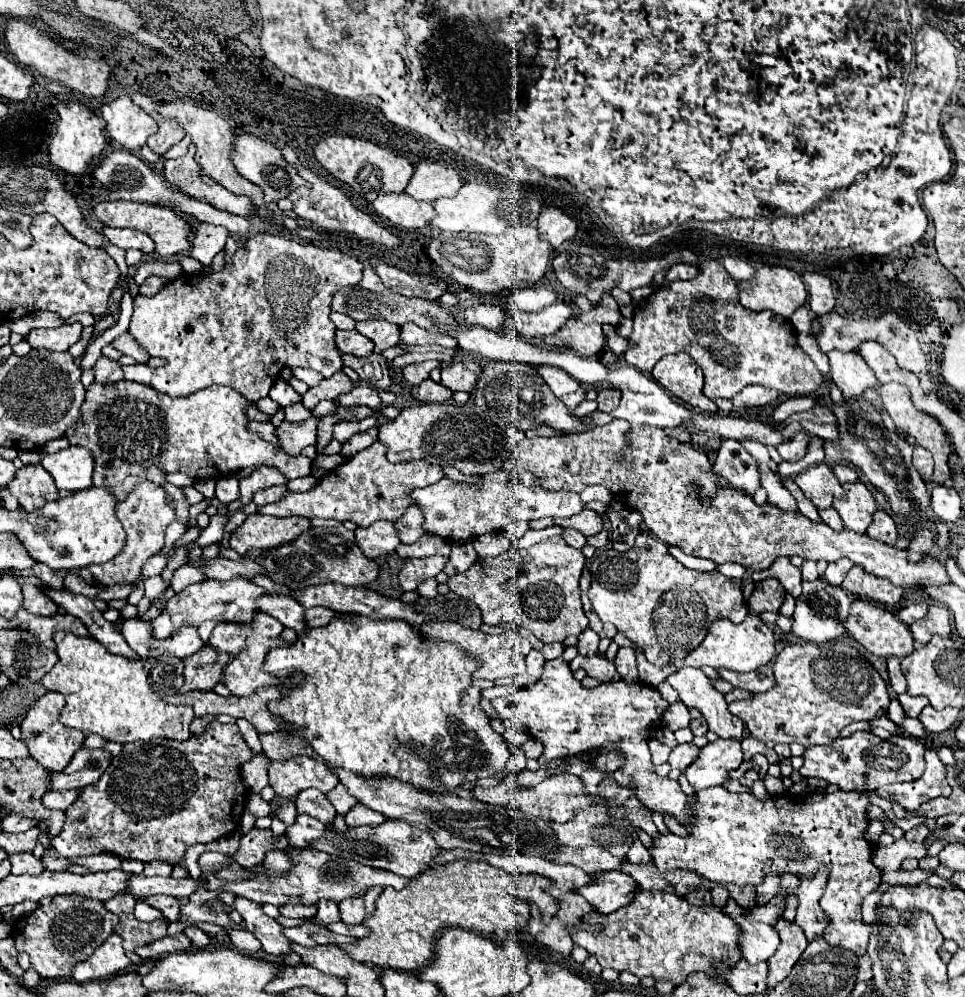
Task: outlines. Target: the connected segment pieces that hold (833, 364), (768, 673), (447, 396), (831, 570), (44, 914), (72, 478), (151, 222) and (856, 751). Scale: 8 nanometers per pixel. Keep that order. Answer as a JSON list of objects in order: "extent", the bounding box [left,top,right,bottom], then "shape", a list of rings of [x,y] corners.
[{"extent":[830,351,878,397],"shape":[[[830,351],[830,375],[844,397],[860,397],[866,387],[878,387],[878,379],[856,351]]]},{"extent":[718,665,774,693],"shape":[[[762,665],[756,671],[750,673],[736,673],[730,669],[718,669],[718,675],[728,681],[730,685],[734,685],[736,689],[746,689],[752,693],[758,691],[768,691],[774,685],[774,675],[772,675],[772,665]]]},{"extent":[412,379,452,403],"shape":[[[426,379],[424,383],[412,387],[412,397],[420,403],[444,403],[452,399],[452,391],[440,383],[434,383],[432,379]]]},{"extent":[824,559,852,585],"shape":[[[838,559],[834,563],[828,563],[828,567],[824,571],[824,579],[832,585],[840,585],[844,581],[846,573],[850,571],[850,567],[852,567],[850,559]]]},{"extent":[12,895,118,979],"shape":[[[56,895],[50,905],[20,917],[12,925],[12,937],[18,951],[30,955],[32,967],[42,979],[68,977],[76,963],[88,959],[100,943],[104,943],[118,923],[118,917],[106,911],[102,901],[92,901],[76,895]]]},{"extent":[38,447,94,491],"shape":[[[66,447],[56,453],[38,449],[38,453],[42,455],[40,465],[52,475],[58,489],[82,491],[92,487],[94,459],[84,447]]]},{"extent":[94,201,190,257],"shape":[[[102,201],[94,205],[94,215],[108,227],[132,227],[148,233],[156,243],[156,253],[160,257],[172,257],[190,247],[190,241],[188,241],[190,223],[170,209],[150,205],[150,203],[134,203],[134,201]]]},{"extent":[800,731,924,791],"shape":[[[858,731],[846,739],[836,739],[830,745],[814,745],[804,751],[804,765],[800,767],[802,777],[822,777],[832,785],[838,785],[842,791],[876,791],[890,783],[914,781],[924,773],[924,743],[912,739],[910,735],[892,735],[888,739],[876,737],[872,731]]]}]

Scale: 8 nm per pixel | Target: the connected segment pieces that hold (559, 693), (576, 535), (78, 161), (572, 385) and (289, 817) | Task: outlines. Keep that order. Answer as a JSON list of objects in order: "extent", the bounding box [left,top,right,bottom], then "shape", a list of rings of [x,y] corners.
[{"extent":[490,657,688,827],"shape":[[[558,657],[546,661],[544,673],[536,683],[518,689],[514,695],[496,697],[490,703],[500,719],[522,723],[532,733],[532,737],[536,737],[544,745],[544,753],[538,759],[542,767],[546,767],[556,757],[582,755],[594,749],[620,753],[626,762],[614,773],[618,785],[628,787],[630,781],[636,781],[636,795],[648,809],[662,815],[670,813],[684,827],[688,827],[688,797],[680,789],[678,781],[656,775],[648,747],[650,737],[646,737],[646,731],[658,731],[662,727],[662,713],[668,709],[668,701],[662,699],[658,689],[648,687],[640,681],[626,683],[622,679],[612,683],[600,683],[594,689],[586,689],[580,681],[573,678],[569,664],[562,661],[562,657]]]},{"extent":[562,529,587,551],"shape":[[[564,529],[562,536],[570,546],[580,551],[587,544],[587,538],[575,529]]]},{"extent":[50,101,106,175],"shape":[[[62,101],[56,105],[56,109],[58,109],[60,121],[56,127],[56,135],[50,143],[50,161],[68,173],[84,175],[90,171],[94,159],[98,159],[106,147],[106,137],[102,131],[106,127],[106,123],[94,111],[86,109],[84,105],[76,103],[76,101]]]},{"extent":[538,365,580,397],"shape":[[[538,365],[538,373],[542,375],[542,379],[548,383],[548,387],[552,389],[552,393],[556,397],[562,397],[562,395],[568,395],[568,393],[574,393],[580,383],[574,381],[564,369],[560,367],[554,367],[554,365]]]},{"extent":[272,805,296,825],"shape":[[[280,805],[276,813],[272,813],[272,817],[280,819],[284,825],[292,825],[296,819],[296,807],[294,805]]]}]

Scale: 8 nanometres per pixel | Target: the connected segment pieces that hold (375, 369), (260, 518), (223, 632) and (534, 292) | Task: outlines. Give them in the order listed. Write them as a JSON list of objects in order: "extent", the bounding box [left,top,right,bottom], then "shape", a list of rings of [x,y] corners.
[{"extent":[342,353,392,389],"shape":[[[378,353],[366,355],[366,357],[356,357],[356,355],[342,355],[344,365],[352,367],[358,377],[378,389],[388,389],[392,379],[388,375],[388,367],[386,367],[386,359]]]},{"extent":[230,513,310,555],"shape":[[[260,513],[248,515],[240,527],[230,535],[230,547],[240,555],[250,549],[272,549],[294,541],[310,529],[306,517],[266,517]]]},{"extent":[210,623,248,655],"shape":[[[218,623],[210,635],[210,645],[218,651],[226,651],[230,655],[236,655],[244,647],[244,639],[248,635],[248,629],[242,627],[242,623]]]},{"extent":[510,289,558,311],"shape":[[[518,289],[510,301],[524,309],[524,311],[538,311],[550,303],[554,303],[558,297],[552,289]]]}]

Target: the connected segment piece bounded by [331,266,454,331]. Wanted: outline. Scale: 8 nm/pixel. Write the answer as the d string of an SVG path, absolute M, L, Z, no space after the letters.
M370 266L364 267L362 281L352 288L351 290L342 290L335 293L331 309L335 312L350 315L354 321L386 319L386 321L390 321L394 325L404 325L404 323L412 321L412 323L416 323L420 327L426 327L426 329L432 329L432 331L436 331L434 325L432 325L434 319L446 321L446 323L454 323L450 313L446 309L442 309L438 303L432 303L432 301L426 301L426 299L404 297L404 295L398 295L398 293L386 289L384 283L380 281L380 277L376 275L376 271Z

